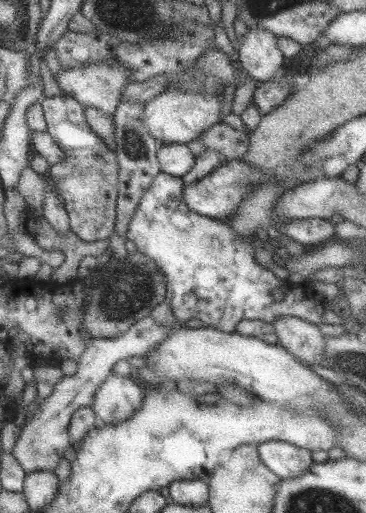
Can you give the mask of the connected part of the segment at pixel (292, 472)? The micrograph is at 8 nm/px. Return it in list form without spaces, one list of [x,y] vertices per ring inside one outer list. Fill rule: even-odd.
[[[281,440],[258,444],[258,450],[264,466],[281,479],[300,477],[314,463],[311,450]]]

